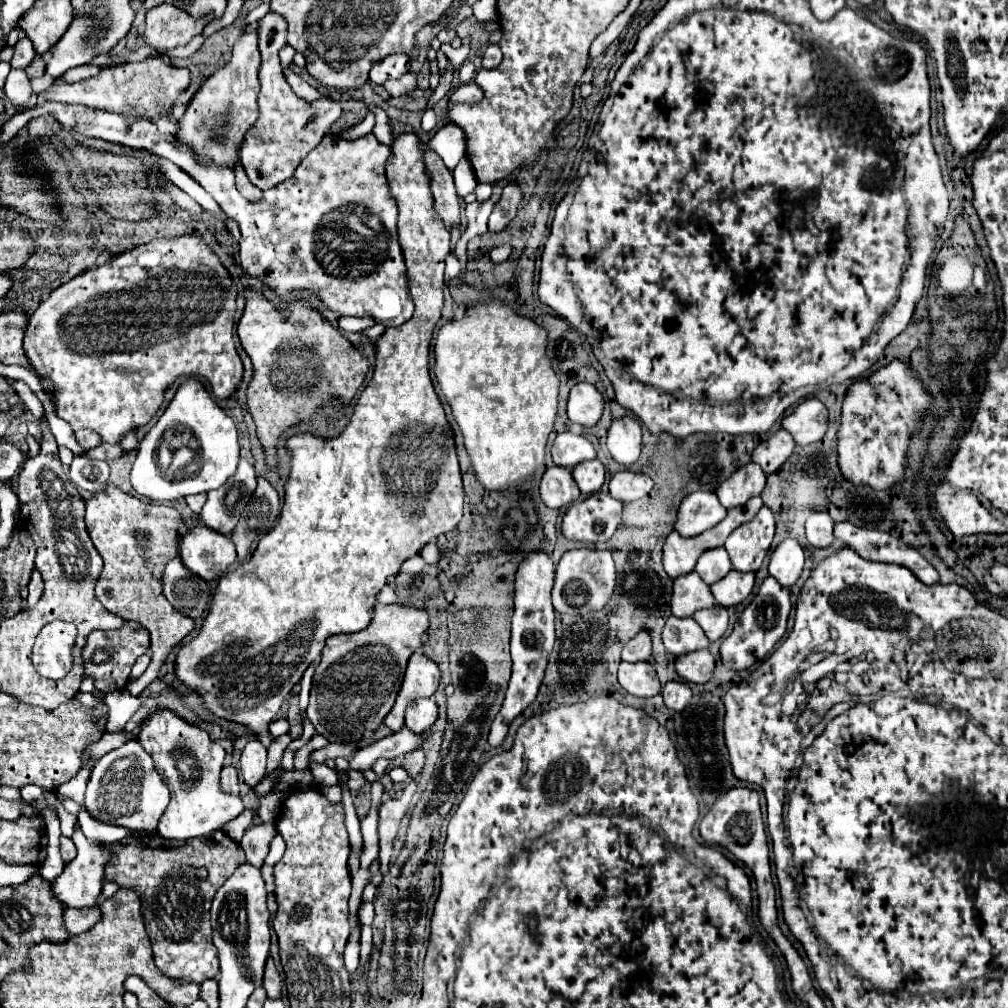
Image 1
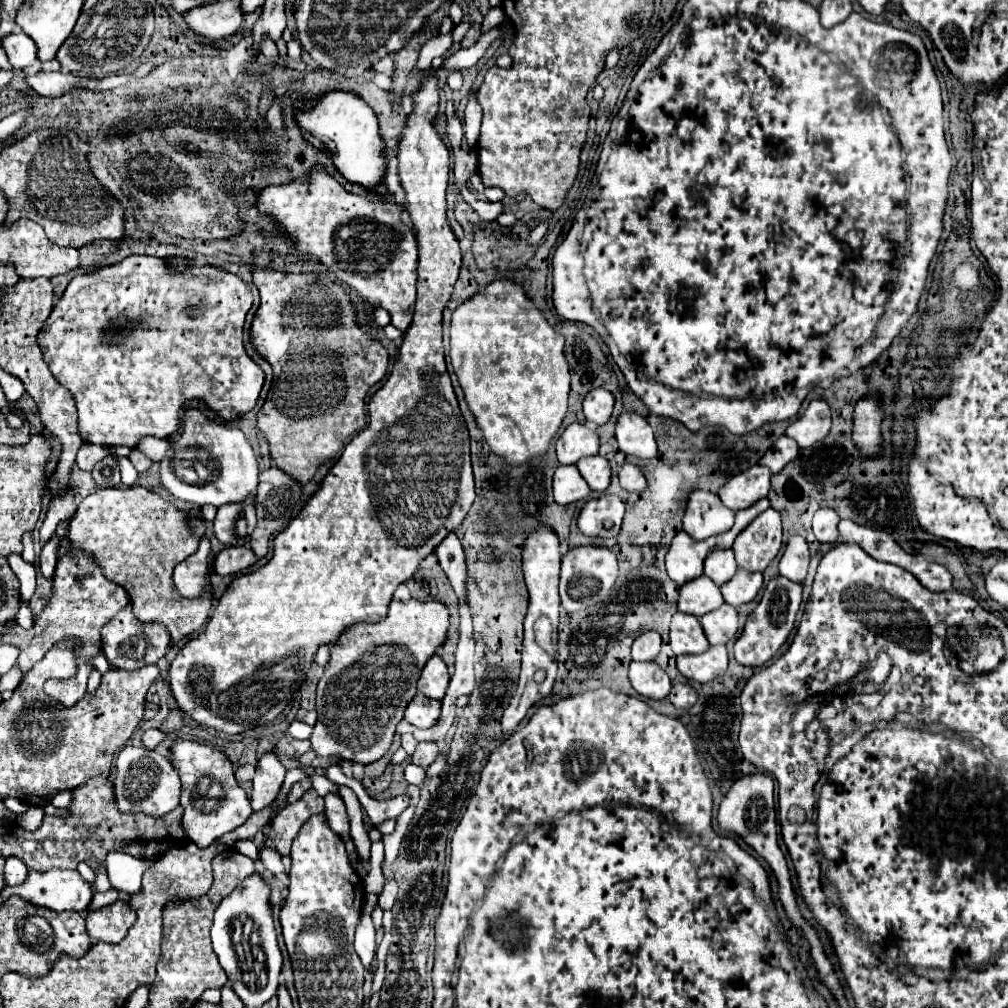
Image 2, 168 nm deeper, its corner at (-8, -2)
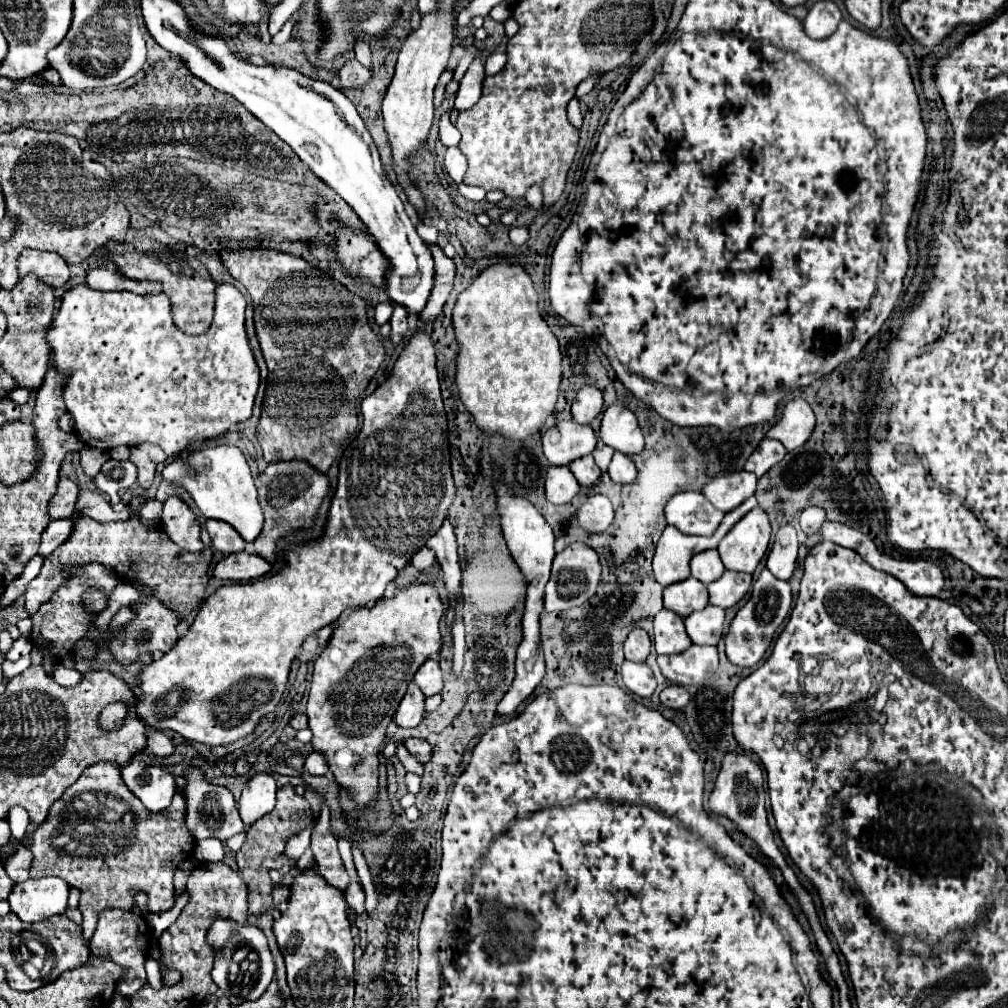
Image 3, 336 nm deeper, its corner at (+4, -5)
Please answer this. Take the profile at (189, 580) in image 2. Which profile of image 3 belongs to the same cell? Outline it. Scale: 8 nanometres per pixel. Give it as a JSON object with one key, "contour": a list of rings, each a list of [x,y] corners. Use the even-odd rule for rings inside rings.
{"contour":[[[171,495],[163,505],[163,519],[161,527],[169,535],[171,541],[175,541],[179,547],[187,551],[199,551],[203,549],[201,543],[201,523],[197,515],[175,495]]]}

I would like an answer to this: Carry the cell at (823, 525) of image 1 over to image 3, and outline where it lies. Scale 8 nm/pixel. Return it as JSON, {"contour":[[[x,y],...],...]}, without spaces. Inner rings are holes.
{"contour":[[[809,505],[803,513],[801,513],[801,529],[805,535],[815,535],[821,525],[825,521],[825,511],[821,507],[815,507],[815,505]]]}

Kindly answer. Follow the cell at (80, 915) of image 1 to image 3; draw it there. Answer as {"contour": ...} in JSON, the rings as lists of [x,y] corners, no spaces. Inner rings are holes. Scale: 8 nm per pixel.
{"contour":[[[105,909],[99,915],[97,931],[91,939],[91,955],[111,959],[123,969],[123,975],[117,981],[117,991],[125,997],[131,997],[145,985],[145,961],[149,957],[149,943],[151,943],[151,933],[143,917],[139,917],[135,911]],[[139,943],[141,943],[141,949],[139,949]]]}

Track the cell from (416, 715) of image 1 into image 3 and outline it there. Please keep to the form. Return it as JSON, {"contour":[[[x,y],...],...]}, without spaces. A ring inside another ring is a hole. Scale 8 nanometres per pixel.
{"contour":[[[409,683],[407,693],[401,699],[401,705],[397,707],[397,711],[393,715],[393,721],[399,727],[417,727],[425,715],[423,701],[425,701],[425,695],[421,693],[421,689],[417,689],[417,685]]]}

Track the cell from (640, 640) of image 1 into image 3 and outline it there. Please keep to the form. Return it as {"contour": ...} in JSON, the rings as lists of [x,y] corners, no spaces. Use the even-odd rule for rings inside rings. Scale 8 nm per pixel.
{"contour":[[[633,629],[625,641],[625,659],[629,661],[645,661],[651,649],[651,639],[645,629]]]}

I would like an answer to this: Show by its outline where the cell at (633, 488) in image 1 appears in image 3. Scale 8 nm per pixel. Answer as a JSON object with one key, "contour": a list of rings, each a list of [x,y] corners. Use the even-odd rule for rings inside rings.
{"contour":[[[615,451],[607,473],[611,475],[611,479],[613,479],[615,483],[623,483],[623,485],[625,485],[625,483],[633,483],[633,481],[635,481],[635,477],[637,477],[637,467],[635,467],[635,463],[631,461],[629,455]]]}

